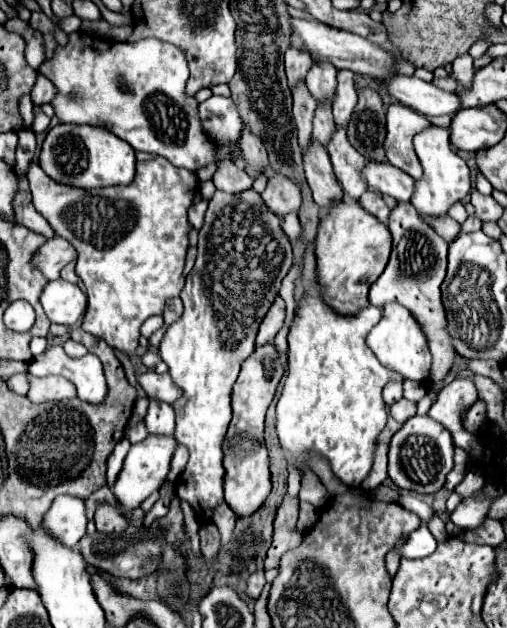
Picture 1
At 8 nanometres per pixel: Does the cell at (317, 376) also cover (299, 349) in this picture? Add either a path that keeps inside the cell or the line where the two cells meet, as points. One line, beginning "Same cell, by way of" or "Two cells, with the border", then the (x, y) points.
Same cell, by way of (306, 374)

